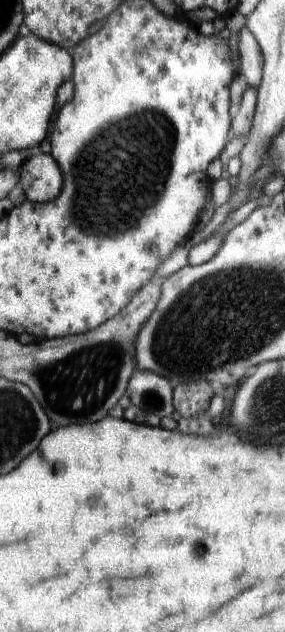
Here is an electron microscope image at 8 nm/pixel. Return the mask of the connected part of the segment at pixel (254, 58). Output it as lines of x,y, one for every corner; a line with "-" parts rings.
248,27
240,30
238,40
239,66
238,70
244,75
248,87
256,87
260,84
263,73
263,54
256,37

